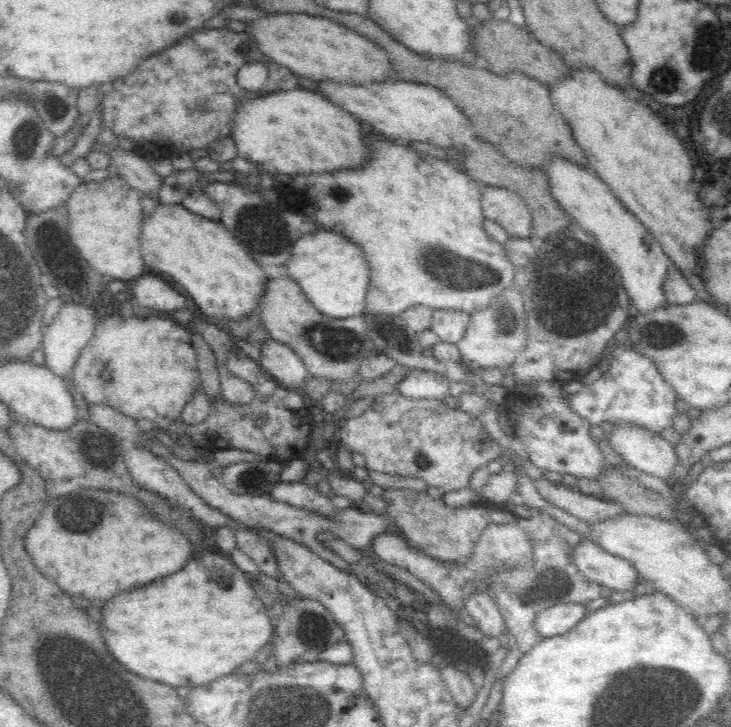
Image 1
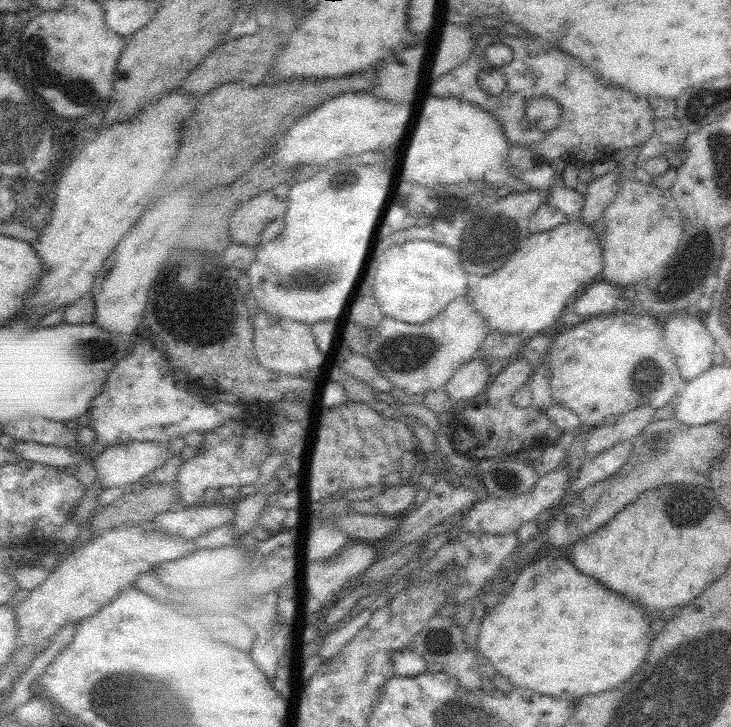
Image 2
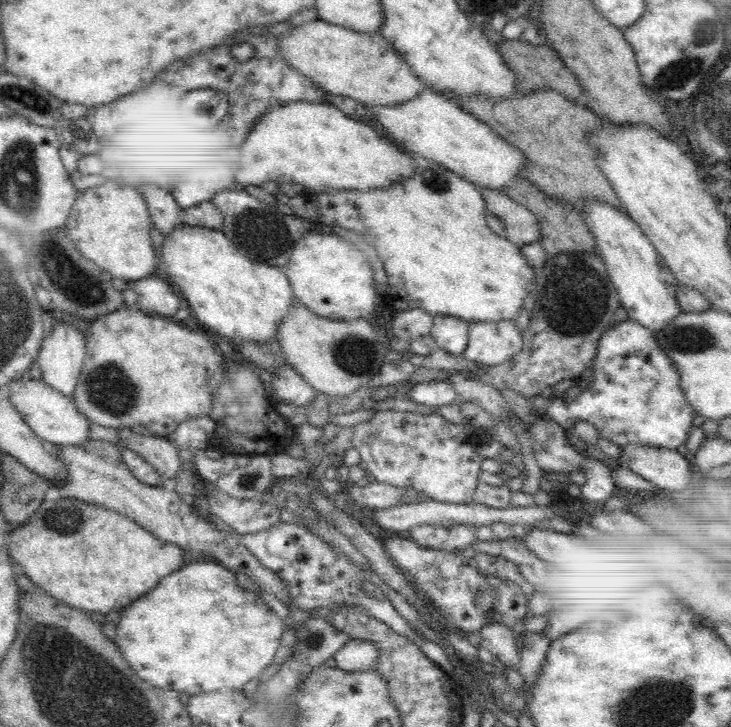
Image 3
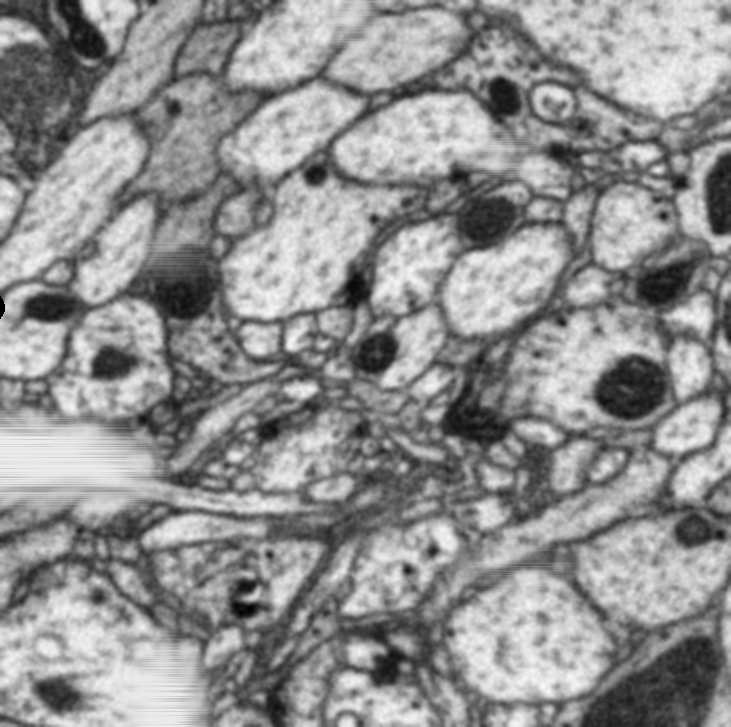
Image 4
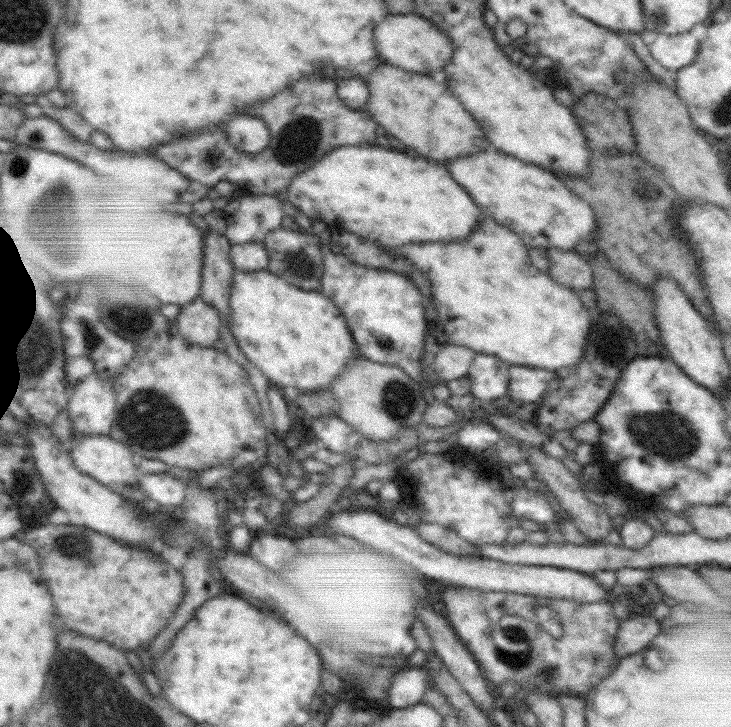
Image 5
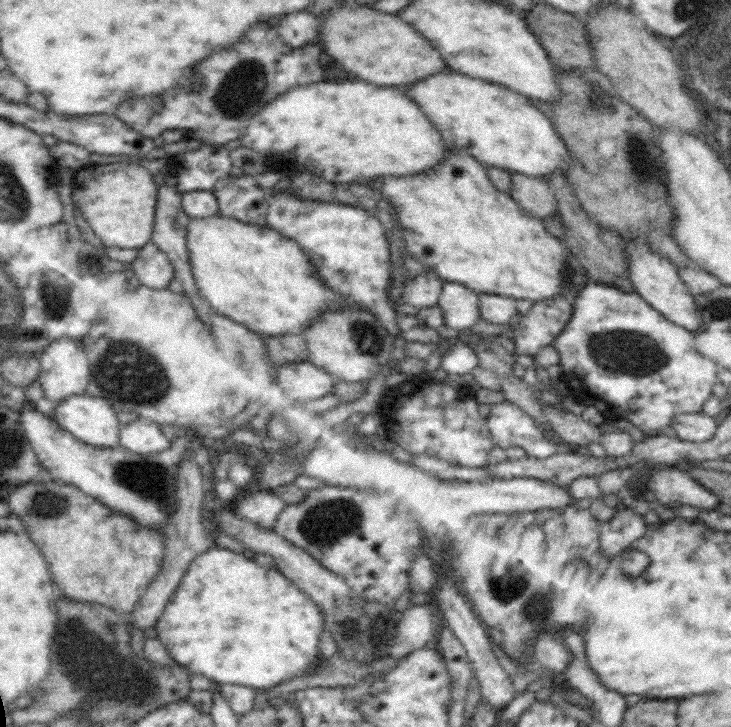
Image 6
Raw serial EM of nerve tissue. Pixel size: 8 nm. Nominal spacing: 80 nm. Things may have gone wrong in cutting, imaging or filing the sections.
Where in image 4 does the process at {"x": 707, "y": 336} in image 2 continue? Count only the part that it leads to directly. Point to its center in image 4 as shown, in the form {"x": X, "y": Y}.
{"x": 690, "y": 366}

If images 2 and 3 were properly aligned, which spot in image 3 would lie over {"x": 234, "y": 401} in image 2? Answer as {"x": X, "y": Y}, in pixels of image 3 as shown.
{"x": 549, "y": 392}

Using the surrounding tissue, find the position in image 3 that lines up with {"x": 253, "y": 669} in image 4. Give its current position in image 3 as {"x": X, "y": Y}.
{"x": 478, "y": 677}

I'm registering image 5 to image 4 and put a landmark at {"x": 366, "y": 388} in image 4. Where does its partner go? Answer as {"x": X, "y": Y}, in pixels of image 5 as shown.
{"x": 401, "y": 430}

